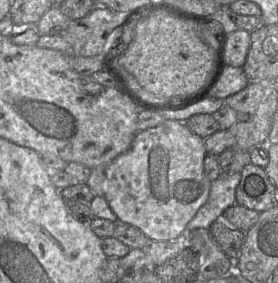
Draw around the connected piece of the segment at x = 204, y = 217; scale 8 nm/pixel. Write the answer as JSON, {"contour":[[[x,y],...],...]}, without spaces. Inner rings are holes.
{"contour":[[[241,172],[228,176],[221,176],[211,183],[209,197],[206,203],[200,207],[195,216],[187,224],[189,231],[205,228],[209,229],[211,224],[224,211],[236,204],[236,188],[241,179]]]}

